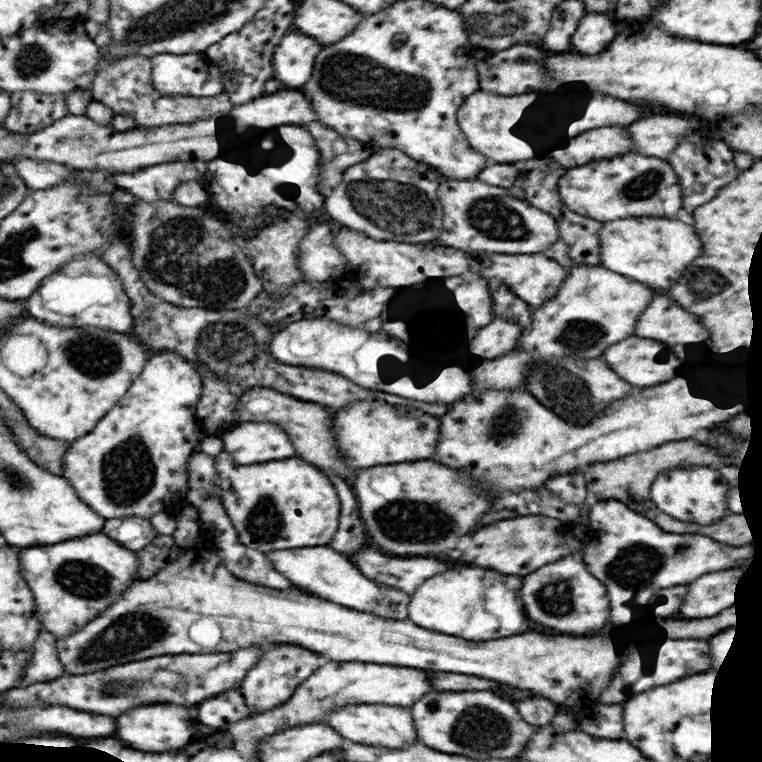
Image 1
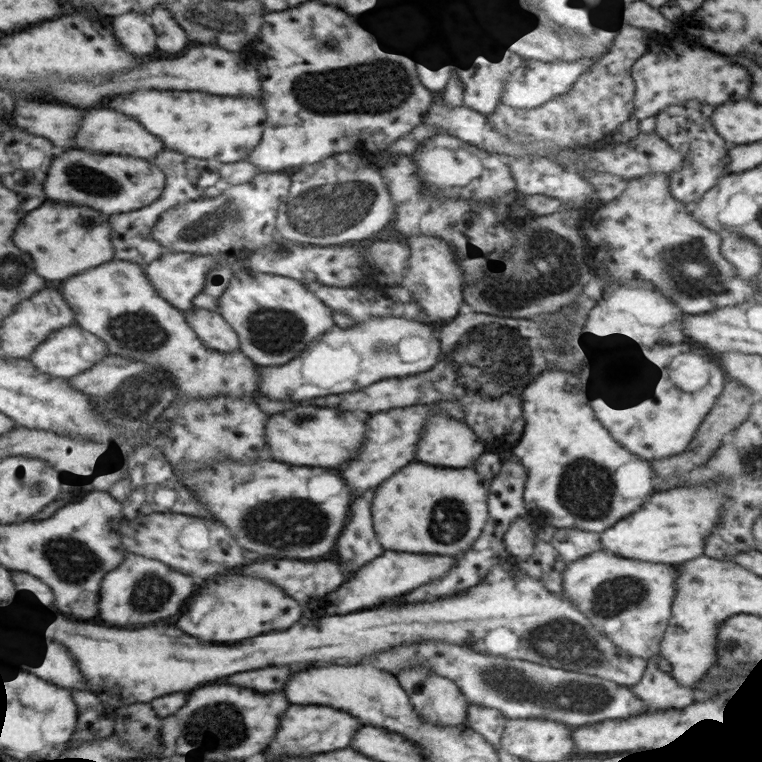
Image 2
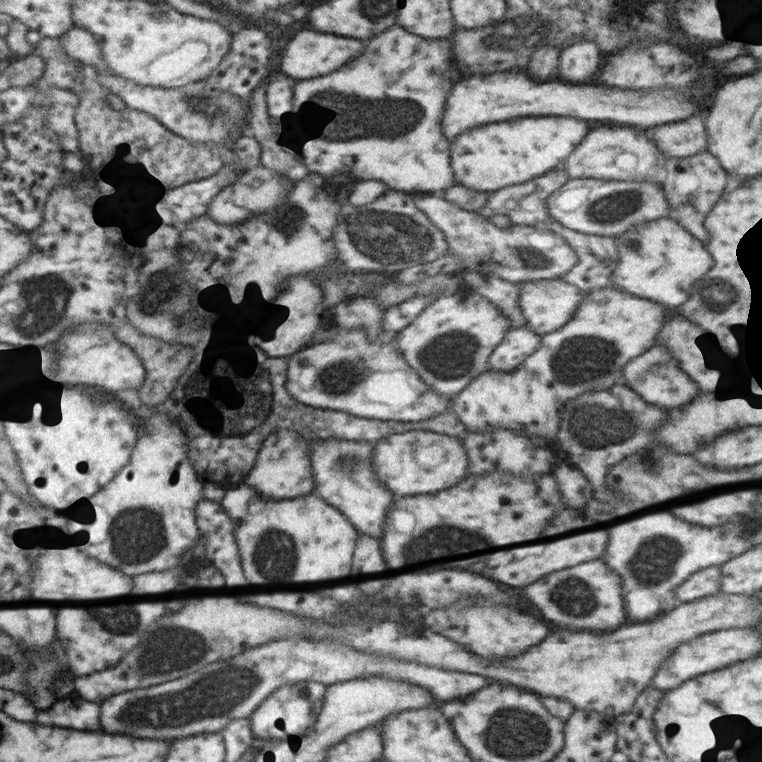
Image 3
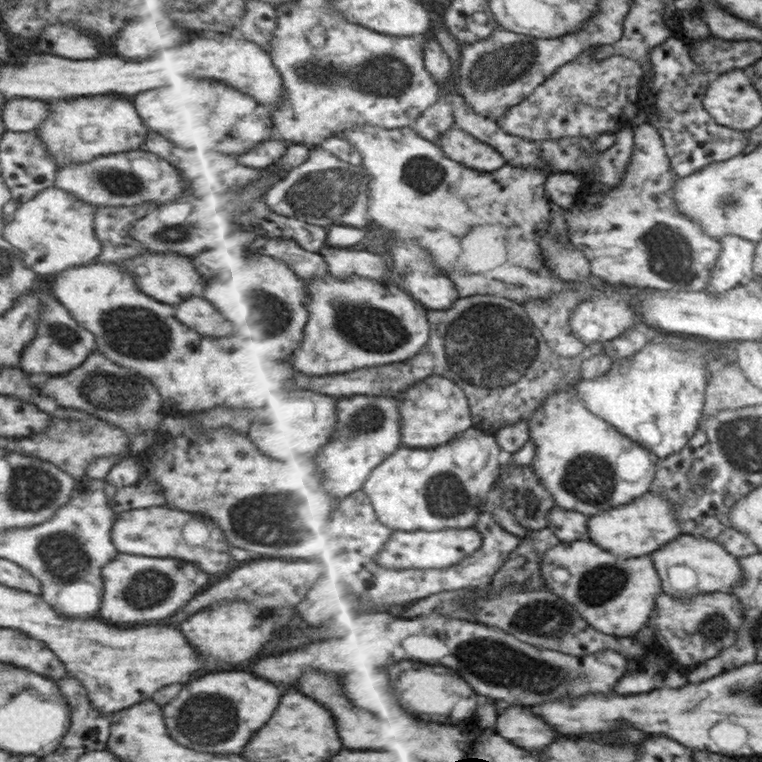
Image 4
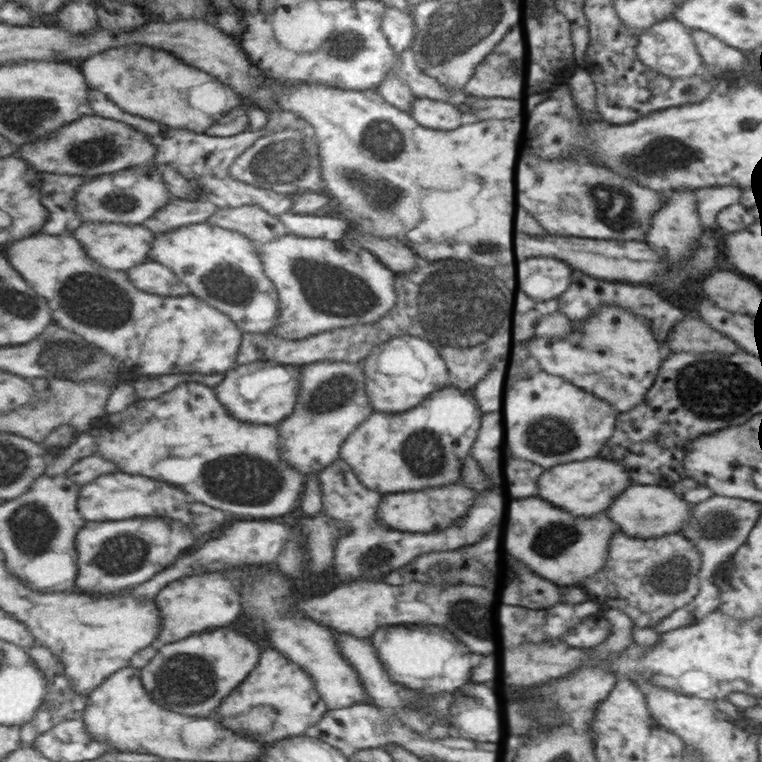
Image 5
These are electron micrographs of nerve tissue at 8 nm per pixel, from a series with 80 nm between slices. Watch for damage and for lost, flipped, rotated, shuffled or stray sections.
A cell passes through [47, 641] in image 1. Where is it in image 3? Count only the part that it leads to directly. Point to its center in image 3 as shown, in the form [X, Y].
[72, 713]

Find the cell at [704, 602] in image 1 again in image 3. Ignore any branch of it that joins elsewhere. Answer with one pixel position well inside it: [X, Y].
[747, 574]

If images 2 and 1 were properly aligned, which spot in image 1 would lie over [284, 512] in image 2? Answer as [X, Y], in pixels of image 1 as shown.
[427, 512]

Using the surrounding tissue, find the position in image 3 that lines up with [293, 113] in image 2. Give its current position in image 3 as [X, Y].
[420, 138]

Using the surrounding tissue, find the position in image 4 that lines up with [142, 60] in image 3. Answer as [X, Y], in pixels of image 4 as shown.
[569, 13]

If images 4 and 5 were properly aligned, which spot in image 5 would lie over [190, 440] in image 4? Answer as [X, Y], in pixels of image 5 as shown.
[159, 402]

